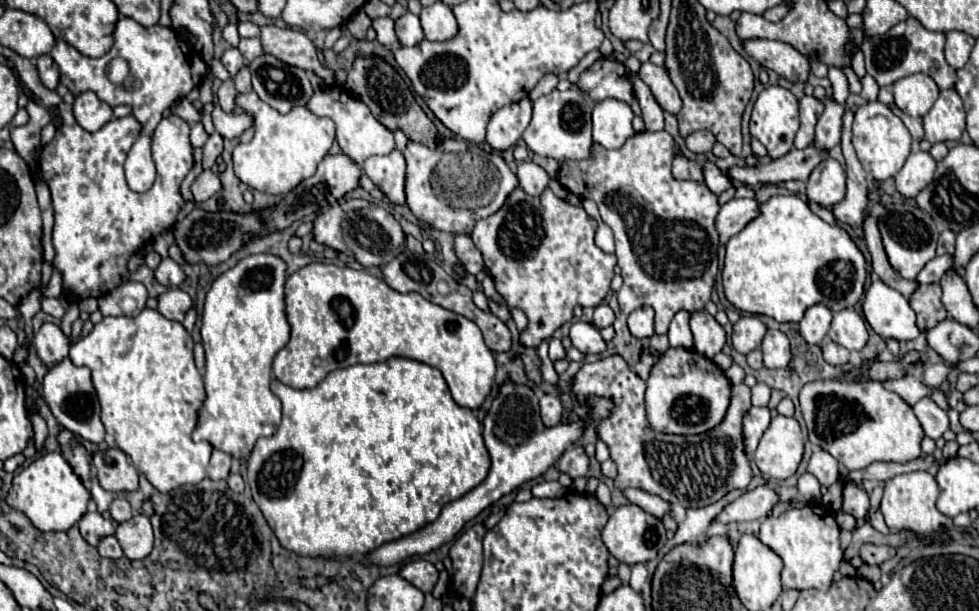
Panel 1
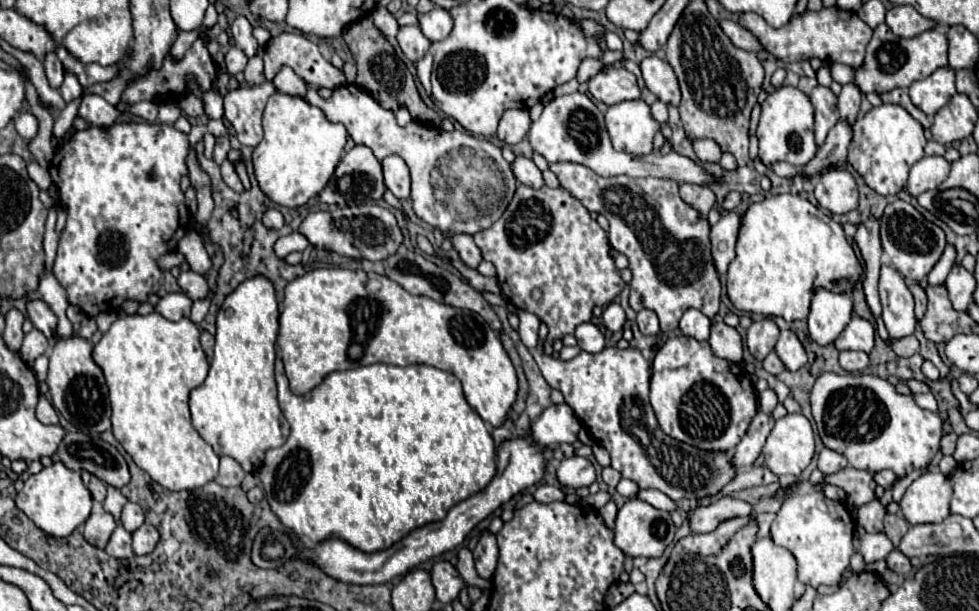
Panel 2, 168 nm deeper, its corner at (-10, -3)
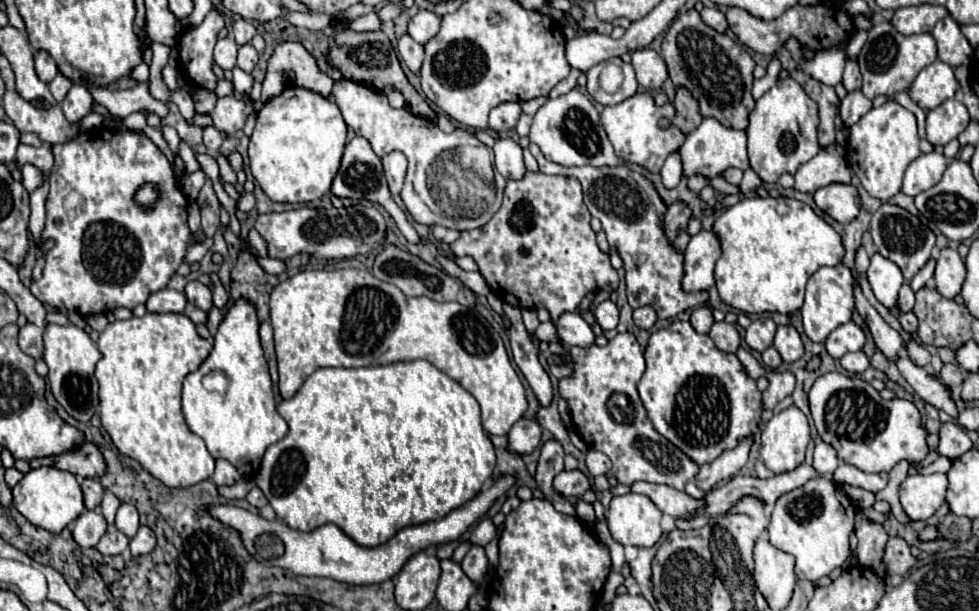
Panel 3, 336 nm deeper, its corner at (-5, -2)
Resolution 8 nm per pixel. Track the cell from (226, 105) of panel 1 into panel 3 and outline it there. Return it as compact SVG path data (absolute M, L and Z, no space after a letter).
M224 96L218 98L214 112L210 114L214 120L214 126L220 132L234 134L236 130L242 130L246 118L254 114L252 110L252 100L250 98L236 98L236 96Z

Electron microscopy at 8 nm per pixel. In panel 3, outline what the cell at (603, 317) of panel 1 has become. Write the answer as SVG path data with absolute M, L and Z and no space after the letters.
M604 300L596 306L594 318L602 326L602 330L612 330L618 324L618 306L612 300Z

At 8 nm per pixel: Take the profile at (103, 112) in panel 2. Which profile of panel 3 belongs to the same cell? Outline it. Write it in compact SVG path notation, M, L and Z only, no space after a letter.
M72 84L72 88L68 90L66 98L62 100L62 110L64 110L66 120L80 122L86 114L90 114L92 102L94 102L94 98L92 98L92 94L84 86Z

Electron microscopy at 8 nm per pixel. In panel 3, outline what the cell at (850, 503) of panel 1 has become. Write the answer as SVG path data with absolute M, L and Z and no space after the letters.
M862 510L856 516L856 536L858 536L858 562L864 568L874 570L880 578L886 578L886 564L884 564L884 548L888 542L888 534L884 526L870 524Z

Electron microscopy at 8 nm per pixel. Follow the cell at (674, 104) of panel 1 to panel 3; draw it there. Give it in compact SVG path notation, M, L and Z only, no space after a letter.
M640 48L632 52L632 66L636 70L636 80L646 90L660 90L668 78L666 62L652 48Z

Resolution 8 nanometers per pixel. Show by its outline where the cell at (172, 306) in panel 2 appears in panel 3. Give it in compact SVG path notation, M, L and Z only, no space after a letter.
M164 288L164 290L150 294L146 308L148 308L148 312L184 312L186 296L182 292Z

